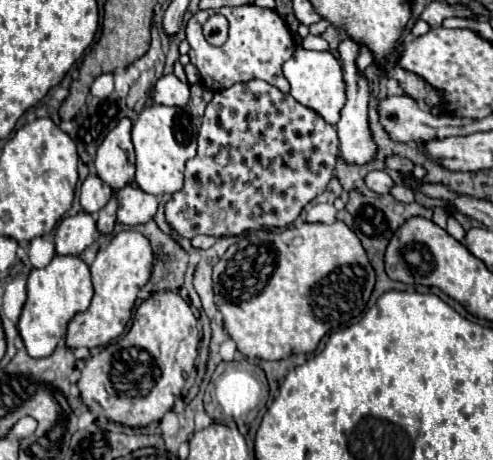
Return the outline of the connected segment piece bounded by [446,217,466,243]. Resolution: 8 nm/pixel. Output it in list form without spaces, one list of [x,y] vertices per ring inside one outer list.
[[[450,217],[448,219],[448,227],[446,227],[446,231],[456,239],[456,241],[460,241],[460,243],[464,243],[464,237],[466,237],[466,231],[462,229],[462,225],[454,219],[454,217]]]

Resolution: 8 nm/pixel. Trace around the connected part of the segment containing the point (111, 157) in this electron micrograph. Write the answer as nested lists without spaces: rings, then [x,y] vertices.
[[[122,119],[104,139],[104,143],[98,147],[98,153],[96,153],[96,175],[106,183],[110,185],[114,191],[130,185],[134,181],[134,147],[132,147],[132,141],[130,141],[130,119]]]

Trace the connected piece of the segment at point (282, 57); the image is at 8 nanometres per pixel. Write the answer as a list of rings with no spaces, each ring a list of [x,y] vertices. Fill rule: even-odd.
[[[258,5],[220,7],[220,9],[198,11],[186,23],[186,39],[190,43],[190,53],[188,53],[190,61],[198,67],[202,85],[208,87],[210,91],[222,91],[240,81],[262,79],[262,81],[278,87],[282,93],[288,93],[288,81],[282,73],[282,65],[284,65],[284,61],[288,61],[294,55],[294,39],[290,35],[290,29],[286,27],[284,19],[276,11],[262,9]],[[214,13],[224,15],[230,23],[228,41],[220,47],[210,45],[202,33],[202,25]]]

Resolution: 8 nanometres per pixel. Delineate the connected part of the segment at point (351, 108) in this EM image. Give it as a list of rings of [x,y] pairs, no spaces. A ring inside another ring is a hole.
[[[348,35],[340,37],[338,43],[338,53],[340,53],[340,63],[342,63],[342,73],[344,73],[344,83],[346,83],[346,103],[340,111],[340,121],[336,123],[338,139],[340,139],[340,153],[348,163],[364,165],[370,163],[376,155],[376,145],[372,141],[370,129],[368,129],[368,103],[370,103],[370,87],[368,79],[358,71],[356,67],[356,57],[358,57],[360,45]]]

